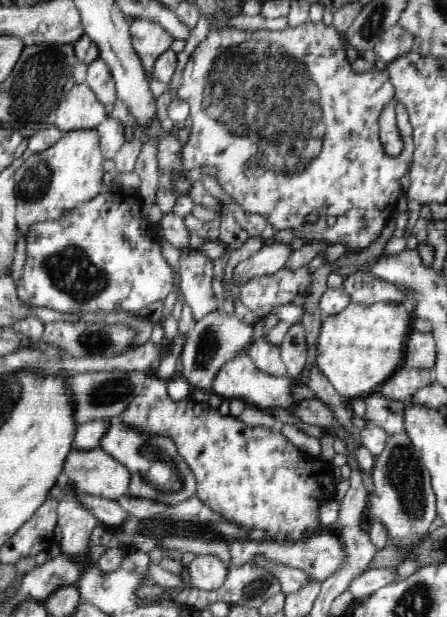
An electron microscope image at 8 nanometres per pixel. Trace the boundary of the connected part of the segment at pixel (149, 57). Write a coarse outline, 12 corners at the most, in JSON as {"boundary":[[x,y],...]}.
{"boundary":[[130,23],[134,50],[152,80],[154,62],[173,38],[158,23]]}

